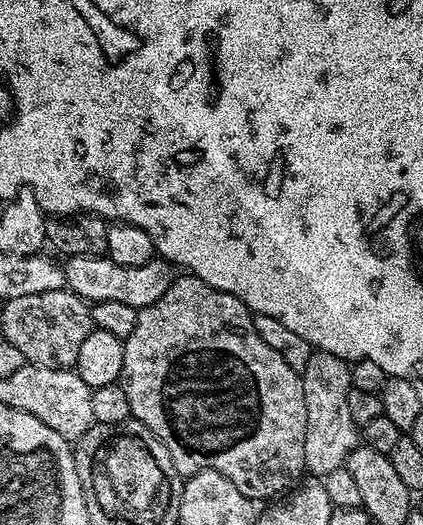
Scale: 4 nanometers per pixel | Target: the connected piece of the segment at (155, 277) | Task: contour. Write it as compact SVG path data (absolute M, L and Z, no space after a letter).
M74 256L63 263L63 268L67 289L85 302L91 304L102 300L119 300L121 304L130 304L137 308L154 304L154 300L161 298L166 293L166 288L170 288L174 277L172 263L159 256L138 268L122 268L122 264L114 264L114 260L106 256Z

